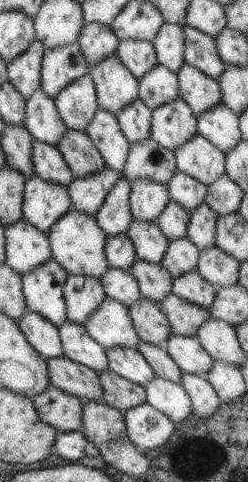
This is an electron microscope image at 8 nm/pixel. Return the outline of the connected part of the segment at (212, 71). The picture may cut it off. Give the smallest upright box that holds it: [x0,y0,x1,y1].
[182,24,225,81]

